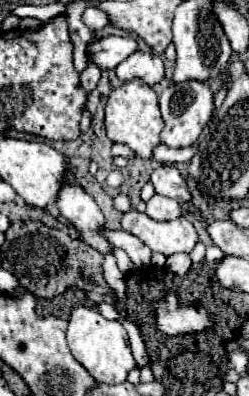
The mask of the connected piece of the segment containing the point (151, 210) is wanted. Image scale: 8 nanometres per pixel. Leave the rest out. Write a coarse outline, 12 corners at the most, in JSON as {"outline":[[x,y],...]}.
{"outline":[[154,194],[146,214],[154,220],[180,216],[180,202]]}

